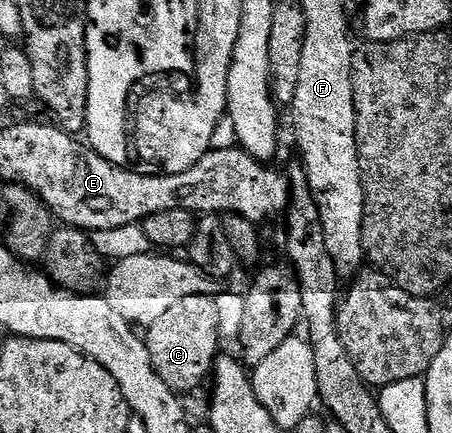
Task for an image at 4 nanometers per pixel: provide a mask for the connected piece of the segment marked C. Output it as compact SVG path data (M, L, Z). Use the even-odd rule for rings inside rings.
M212 294L192 295L175 301L154 323L148 324L144 332L145 348L151 357L155 373L159 373L163 385L178 393L193 391L201 382L210 378L217 362L219 348L223 343L219 333L218 316Z

